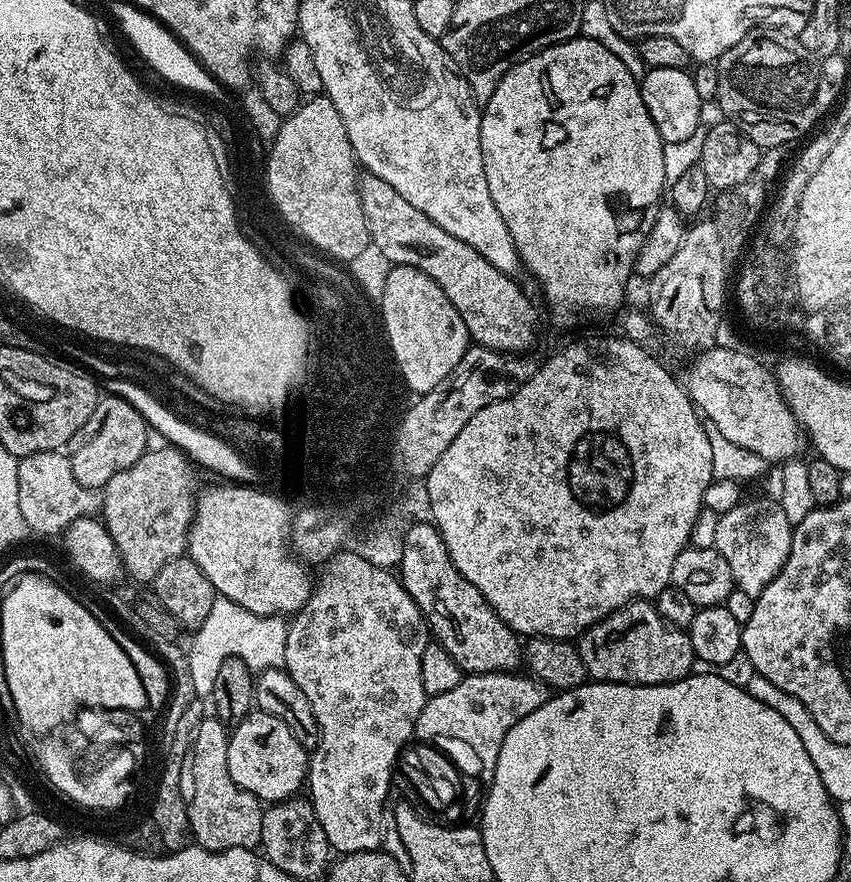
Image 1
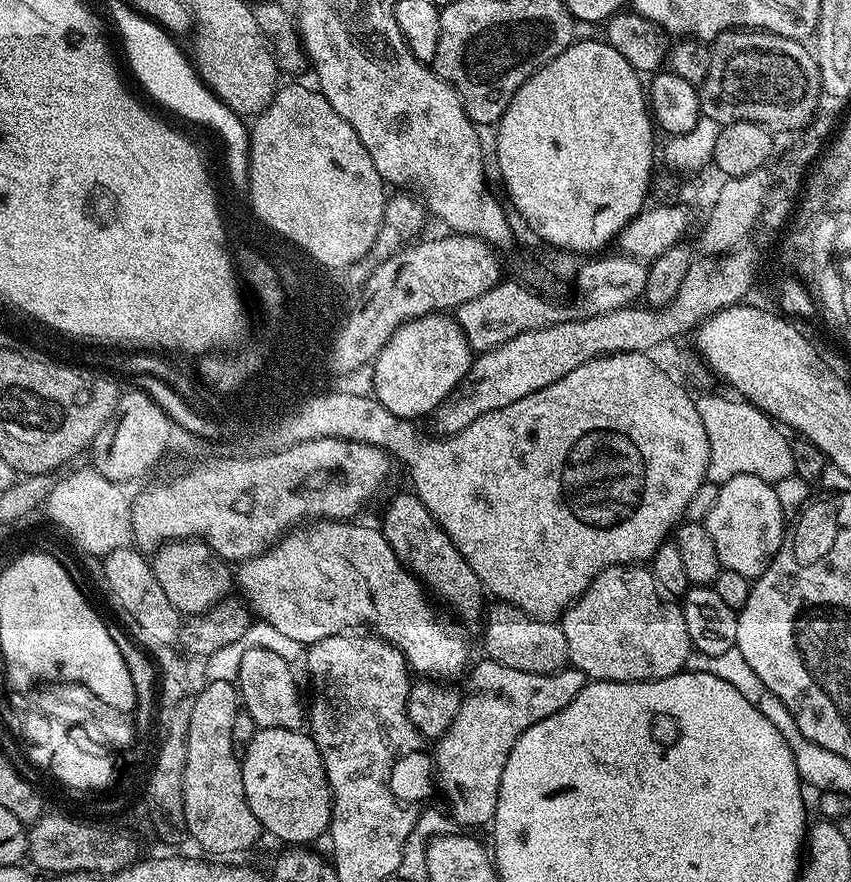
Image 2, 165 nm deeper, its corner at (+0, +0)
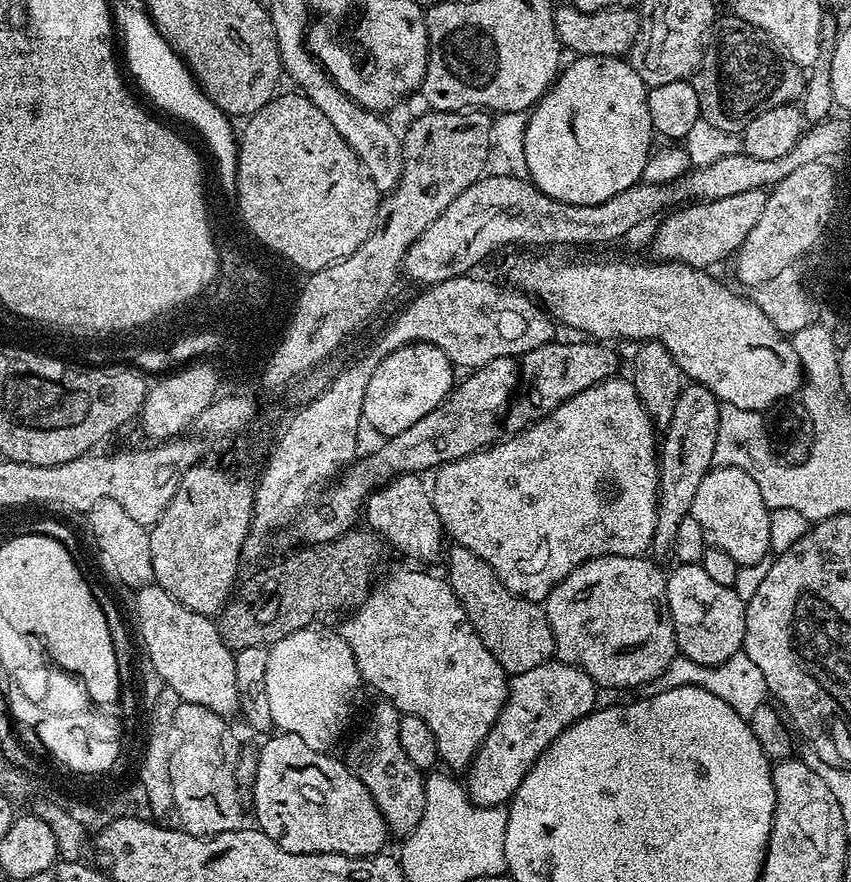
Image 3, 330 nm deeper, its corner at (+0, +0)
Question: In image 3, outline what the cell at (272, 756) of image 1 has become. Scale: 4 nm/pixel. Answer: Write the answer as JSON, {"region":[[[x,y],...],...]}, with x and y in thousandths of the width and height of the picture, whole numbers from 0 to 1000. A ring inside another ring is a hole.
{"region":[[[325,829],[324,834],[316,833],[311,844],[304,845],[306,858],[303,859],[303,882],[298,885],[298,905],[296,906],[295,920],[301,921],[300,933],[306,942],[314,946],[322,955],[327,955],[327,959],[331,959],[331,964],[341,964],[345,968],[402,968],[403,971],[445,971],[452,965],[451,956],[458,949],[458,940],[456,933],[451,930],[450,923],[444,918],[444,914],[439,909],[439,905],[435,905],[435,896],[430,896],[430,891],[425,891],[425,887],[415,878],[414,872],[409,870],[403,861],[394,862],[392,856],[385,853],[375,853],[368,847],[360,846],[349,832],[333,829]]]}

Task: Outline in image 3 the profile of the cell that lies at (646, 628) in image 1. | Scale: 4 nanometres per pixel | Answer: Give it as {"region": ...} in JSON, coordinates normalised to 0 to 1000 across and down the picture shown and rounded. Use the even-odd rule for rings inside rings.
{"region":[[[704,630],[676,644],[646,669],[637,688],[651,719],[657,752],[683,757],[706,781],[752,780],[774,770],[797,736],[785,686],[785,660],[781,650],[765,637],[771,638],[757,630]]]}

